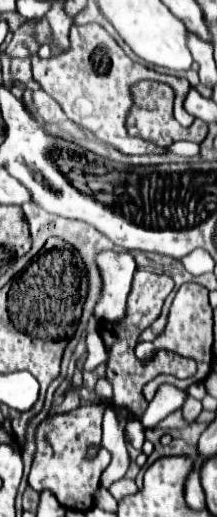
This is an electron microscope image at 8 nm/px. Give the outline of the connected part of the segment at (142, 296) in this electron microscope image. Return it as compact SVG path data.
M137 270L135 278L133 278L131 294L127 296L125 318L121 322L103 321L103 327L102 322L99 323L100 334L107 350L105 378L113 386L113 404L119 408L127 408L137 418L141 418L141 414L145 412L145 410L141 410L141 388L143 388L143 384L147 384L157 374L173 374L175 378L191 378L197 370L195 360L177 356L177 354L167 352L167 350L161 350L159 354L155 354L157 356L155 360L153 358L147 362L135 360L134 348L138 343L139 334L158 318L163 300L169 296L171 290L173 290L173 278L171 276L157 274L151 270Z

